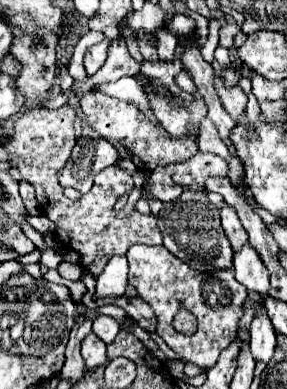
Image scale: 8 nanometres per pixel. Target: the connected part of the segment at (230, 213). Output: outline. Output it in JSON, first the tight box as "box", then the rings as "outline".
{"box":[221,205,249,251],"outline":[[[229,205],[221,207],[221,227],[223,227],[233,251],[241,251],[243,245],[249,241],[247,231],[243,229],[243,225],[239,221],[237,211],[233,207],[229,207]]]}

